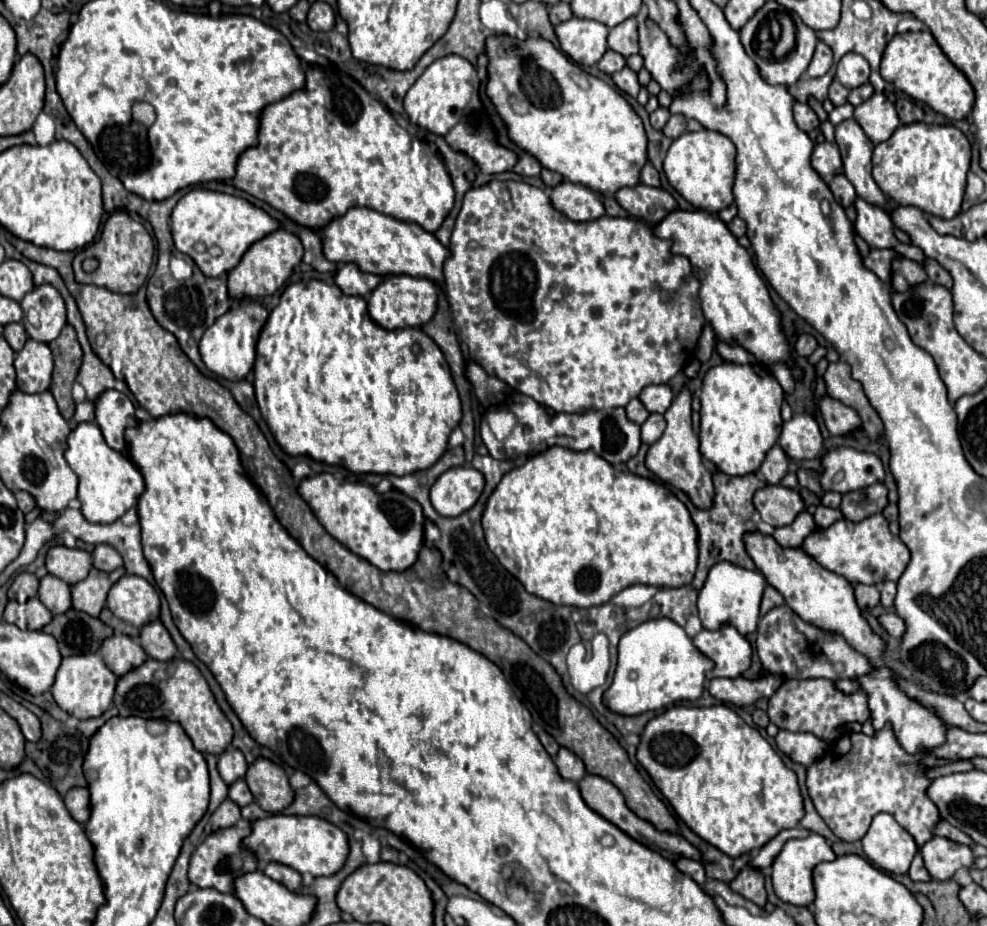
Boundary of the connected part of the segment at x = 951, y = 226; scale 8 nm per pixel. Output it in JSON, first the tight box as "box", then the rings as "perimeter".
{"box":[926,214,962,236],"perimeter":[[[928,214],[926,216],[928,222],[932,224],[932,228],[940,234],[952,234],[952,236],[962,236],[962,222],[960,218],[952,218],[952,220],[944,220],[944,218],[938,218],[938,216],[932,216]]]}

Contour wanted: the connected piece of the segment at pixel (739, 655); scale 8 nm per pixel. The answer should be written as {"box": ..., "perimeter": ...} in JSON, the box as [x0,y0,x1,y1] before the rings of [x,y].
{"box":[692,626,752,680],"perimeter":[[[724,626],[720,630],[702,630],[692,638],[692,642],[702,654],[714,660],[714,668],[706,674],[708,680],[736,678],[750,666],[752,648],[734,626]]]}

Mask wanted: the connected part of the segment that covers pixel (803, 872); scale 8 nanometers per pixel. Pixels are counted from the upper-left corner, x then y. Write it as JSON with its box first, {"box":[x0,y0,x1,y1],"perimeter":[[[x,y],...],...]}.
{"box":[772,834,836,906],"perimeter":[[[810,834],[808,838],[802,838],[802,840],[788,840],[772,864],[772,884],[774,884],[776,896],[796,906],[810,906],[814,900],[812,868],[824,860],[834,860],[834,858],[836,854],[820,834]]]}

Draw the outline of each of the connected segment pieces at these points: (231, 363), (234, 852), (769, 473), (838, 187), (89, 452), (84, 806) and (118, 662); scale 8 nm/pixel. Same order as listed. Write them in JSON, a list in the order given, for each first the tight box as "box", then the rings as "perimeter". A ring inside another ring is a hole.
[{"box":[200,300,268,380],"perimeter":[[[248,300],[236,308],[230,308],[224,316],[220,316],[202,336],[200,354],[204,364],[218,376],[226,380],[242,380],[252,370],[256,340],[268,318],[268,310],[258,300]]]},{"box":[188,824,258,892],"perimeter":[[[238,824],[224,828],[222,832],[208,834],[194,850],[190,858],[188,878],[198,888],[214,888],[218,892],[232,892],[232,880],[244,872],[254,872],[258,868],[258,860],[252,852],[242,848],[242,838],[250,834],[250,826]]]},{"box":[760,444,790,484],"perimeter":[[[776,444],[776,446],[766,454],[766,460],[762,462],[760,472],[766,476],[766,482],[768,482],[768,484],[780,484],[782,478],[788,474],[788,468],[790,468],[788,456],[786,456],[786,454],[782,452],[782,448]]]},{"box":[828,174,856,206],"perimeter":[[[836,174],[830,182],[828,182],[828,188],[830,188],[830,192],[834,194],[834,198],[836,198],[836,202],[840,204],[840,206],[852,206],[854,204],[854,200],[856,200],[856,192],[854,192],[854,186],[850,184],[850,180],[846,180],[846,176],[844,174]]]},{"box":[64,422,144,524],"perimeter":[[[96,422],[78,424],[70,432],[66,444],[68,448],[64,458],[80,480],[78,500],[82,502],[82,514],[86,520],[96,524],[110,524],[118,520],[126,510],[136,506],[138,496],[144,492],[144,478],[122,452],[116,452],[106,444]]]},{"box":[64,788,90,824],"perimeter":[[[72,788],[66,796],[64,796],[64,804],[70,812],[70,816],[78,822],[78,824],[86,824],[90,818],[90,794],[86,788]]]},{"box":[98,634,148,676],"perimeter":[[[114,634],[114,636],[106,638],[98,652],[106,660],[106,666],[116,676],[130,672],[132,668],[136,668],[138,664],[142,664],[148,658],[144,648],[126,634]]]}]

